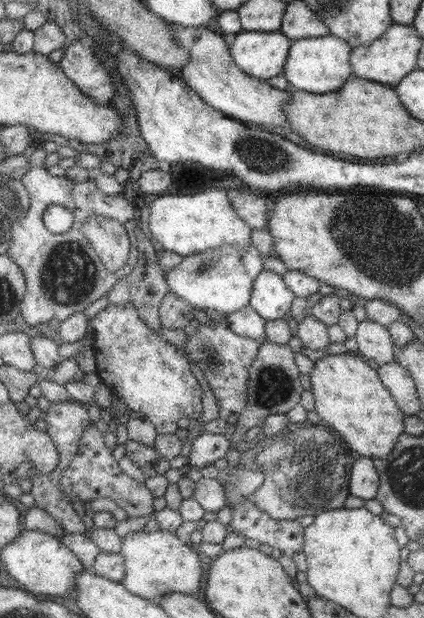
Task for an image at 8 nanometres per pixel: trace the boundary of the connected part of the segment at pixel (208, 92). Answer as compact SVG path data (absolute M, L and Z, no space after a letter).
M170 23L171 30L174 37L186 51L189 51L190 59L180 68L181 80L191 90L194 90L203 102L206 102L209 106L212 106L216 111L221 111L227 116L231 116L232 119L241 122L255 122L262 127L271 128L271 126L279 126L279 128L289 128L288 122L283 112L283 105L290 99L289 90L279 90L271 87L266 81L258 80L249 76L246 72L243 72L231 58L229 47L223 40L223 37L209 29L206 26L200 26L199 28L183 27L178 24Z

